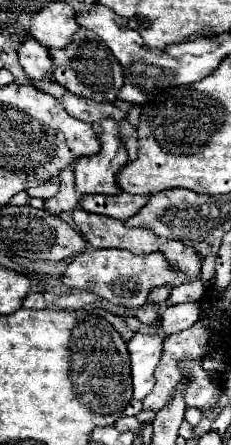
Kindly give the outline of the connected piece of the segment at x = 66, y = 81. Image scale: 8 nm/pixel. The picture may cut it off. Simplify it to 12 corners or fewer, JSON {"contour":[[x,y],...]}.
{"contour":[[77,28],[49,50],[51,78],[71,94],[115,102],[123,70],[107,44]]}

